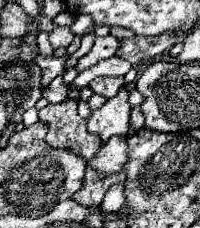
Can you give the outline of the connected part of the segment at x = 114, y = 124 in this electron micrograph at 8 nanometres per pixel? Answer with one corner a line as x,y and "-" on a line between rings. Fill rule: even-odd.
122,87
116,97
106,99
106,103
92,111
88,117
88,131
96,133
104,143
112,135
126,135
130,131
130,103
128,103
128,89

